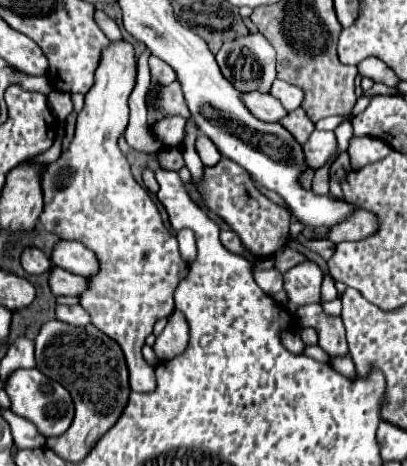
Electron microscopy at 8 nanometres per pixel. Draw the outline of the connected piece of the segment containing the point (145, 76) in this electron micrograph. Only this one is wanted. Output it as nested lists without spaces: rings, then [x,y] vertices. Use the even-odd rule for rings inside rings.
[[[148,48],[144,54],[138,56],[138,82],[130,94],[130,122],[126,126],[124,138],[126,142],[144,154],[154,154],[162,146],[160,140],[154,136],[150,124],[148,124],[148,108],[144,102],[144,96],[150,86],[150,68],[148,68],[148,59],[151,52]]]

